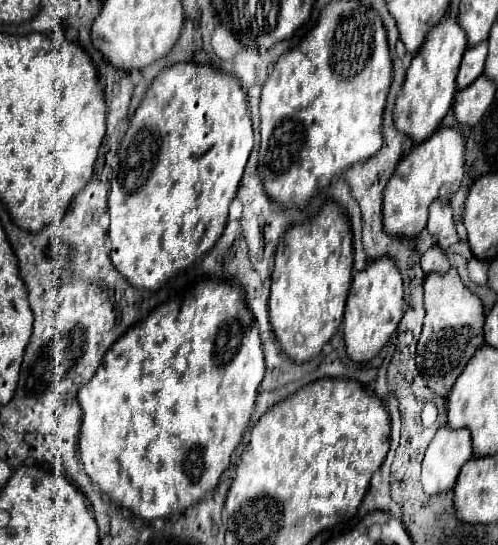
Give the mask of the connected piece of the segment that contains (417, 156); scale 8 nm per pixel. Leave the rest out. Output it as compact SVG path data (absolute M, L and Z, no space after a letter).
M457 127L437 129L427 141L415 145L405 159L397 165L393 179L389 179L389 187L385 187L383 195L383 227L387 235L403 235L417 237L427 225L427 209L439 199L441 203L449 203L455 191L461 185L465 173L465 141Z

